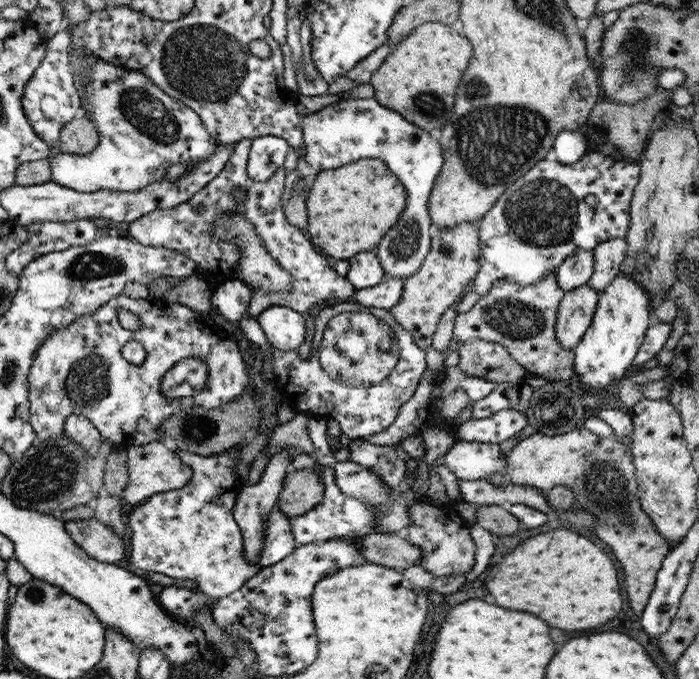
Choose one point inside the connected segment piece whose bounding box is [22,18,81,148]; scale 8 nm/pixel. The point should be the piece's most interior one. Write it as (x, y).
(50, 100)

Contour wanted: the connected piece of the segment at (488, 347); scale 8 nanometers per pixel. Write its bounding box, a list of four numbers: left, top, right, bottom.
[458,339,527,384]

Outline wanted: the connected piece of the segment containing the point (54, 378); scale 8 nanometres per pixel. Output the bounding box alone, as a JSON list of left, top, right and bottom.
[29,294,248,452]

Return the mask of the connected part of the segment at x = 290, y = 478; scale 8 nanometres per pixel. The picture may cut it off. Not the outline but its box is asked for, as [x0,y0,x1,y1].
[278,469,324,518]

